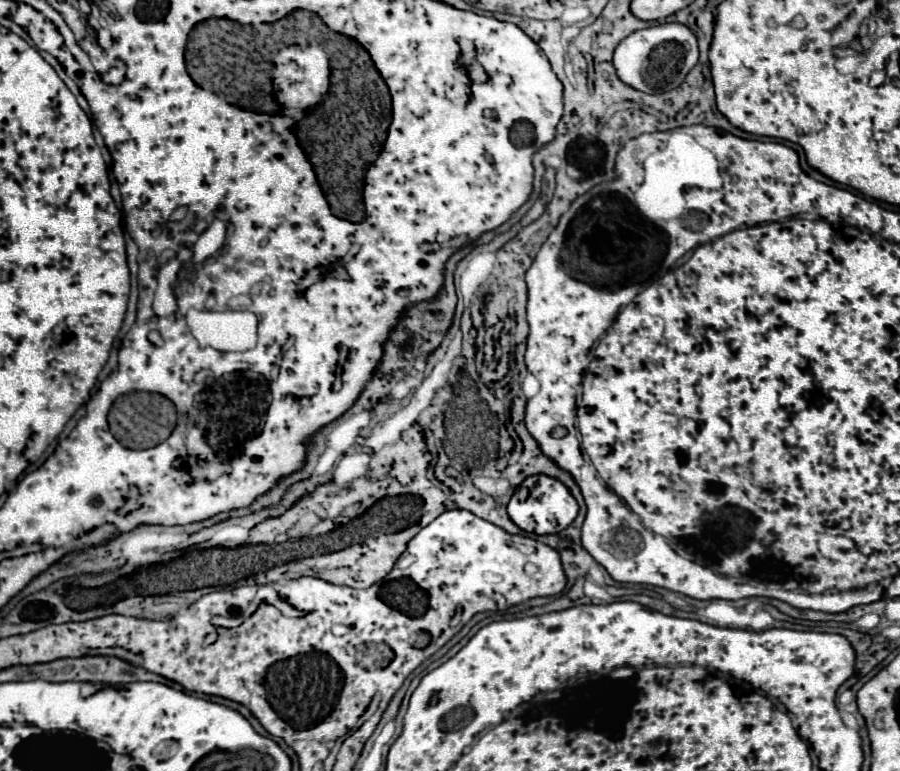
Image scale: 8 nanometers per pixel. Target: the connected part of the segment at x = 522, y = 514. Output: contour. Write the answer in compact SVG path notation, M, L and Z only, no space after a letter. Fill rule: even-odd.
M537 474L537 476L525 478L523 484L515 490L515 494L511 496L511 502L507 506L507 512L509 512L511 520L525 532L557 534L575 520L575 516L579 512L579 504L575 502L573 494L561 480L555 480L545 474Z

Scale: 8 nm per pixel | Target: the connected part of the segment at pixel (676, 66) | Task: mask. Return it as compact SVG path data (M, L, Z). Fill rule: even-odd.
M661 22L651 28L643 28L629 34L617 46L613 56L617 76L625 84L647 94L661 94L677 88L685 80L687 72L697 64L697 60L697 38L685 24L679 22Z

